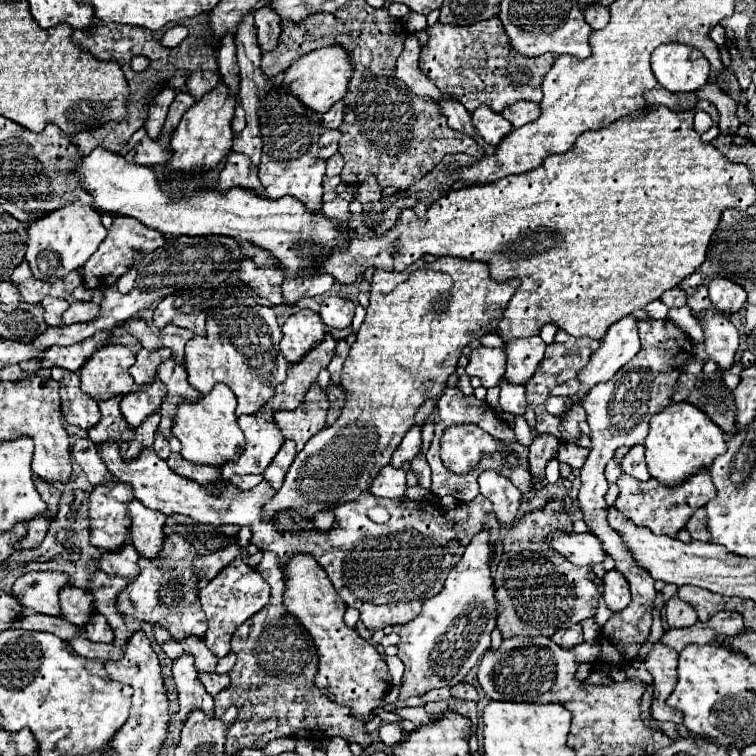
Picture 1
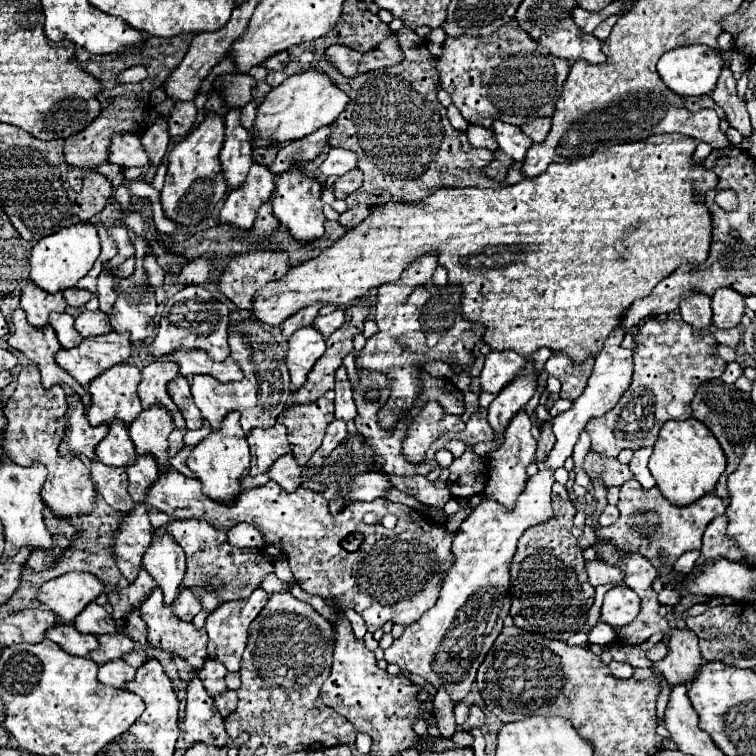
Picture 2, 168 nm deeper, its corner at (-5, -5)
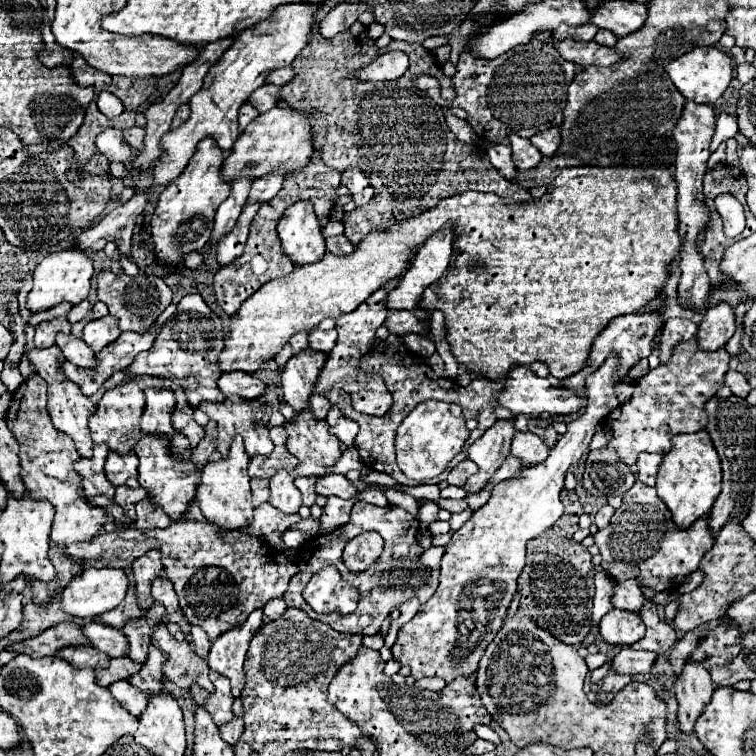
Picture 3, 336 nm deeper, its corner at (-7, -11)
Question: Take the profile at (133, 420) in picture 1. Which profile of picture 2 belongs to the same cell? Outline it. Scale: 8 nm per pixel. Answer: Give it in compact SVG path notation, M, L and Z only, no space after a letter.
M153 405L151 409L143 409L127 429L137 453L153 455L159 463L159 469L165 471L169 467L167 437L175 429L171 413L167 413L167 409L161 405Z

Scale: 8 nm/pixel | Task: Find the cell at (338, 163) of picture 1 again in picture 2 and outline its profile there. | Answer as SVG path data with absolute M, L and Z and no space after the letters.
M351 169L351 173L345 173L343 177L337 177L333 193L335 193L337 199L345 199L349 193L357 191L361 187L361 183L363 183L363 173L359 169Z

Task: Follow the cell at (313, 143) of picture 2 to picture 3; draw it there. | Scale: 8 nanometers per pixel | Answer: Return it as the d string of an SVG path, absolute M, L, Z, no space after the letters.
M271 173L271 175L265 175L265 177L261 177L261 179L255 179L247 203L253 203L253 201L265 203L265 201L269 201L269 199L281 189L283 179L285 179L285 177L279 175L279 173Z

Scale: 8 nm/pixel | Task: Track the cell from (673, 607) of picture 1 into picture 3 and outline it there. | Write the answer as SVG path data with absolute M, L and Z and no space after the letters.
M685 663L683 675L675 681L675 695L679 701L679 727L683 733L691 735L697 717L701 717L705 703L709 703L713 695L713 681L709 671L701 667L701 663Z

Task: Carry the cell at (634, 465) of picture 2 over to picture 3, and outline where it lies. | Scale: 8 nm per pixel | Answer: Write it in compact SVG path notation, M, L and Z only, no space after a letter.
M641 453L639 459L637 459L637 467L639 467L637 479L643 481L649 487L655 487L655 475L657 475L657 469L659 469L661 461L663 461L663 455Z

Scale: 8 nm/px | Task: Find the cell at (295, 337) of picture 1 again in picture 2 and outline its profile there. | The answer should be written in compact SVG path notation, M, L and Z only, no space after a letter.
M313 327L297 329L289 341L287 341L287 367L291 373L291 383L299 389L315 361L325 353L325 339L323 335Z

